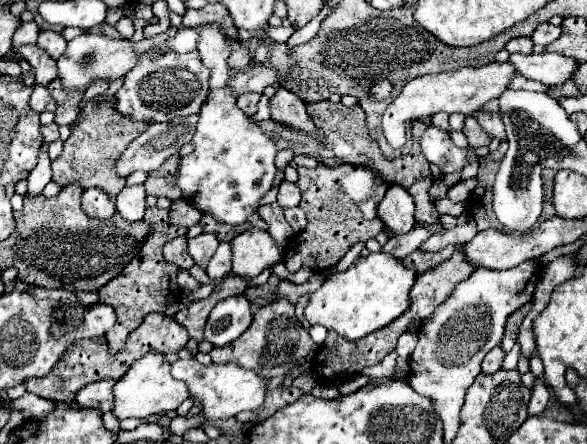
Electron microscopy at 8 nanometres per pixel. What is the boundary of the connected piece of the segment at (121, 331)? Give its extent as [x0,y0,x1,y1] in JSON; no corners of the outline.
[98,206,186,354]

